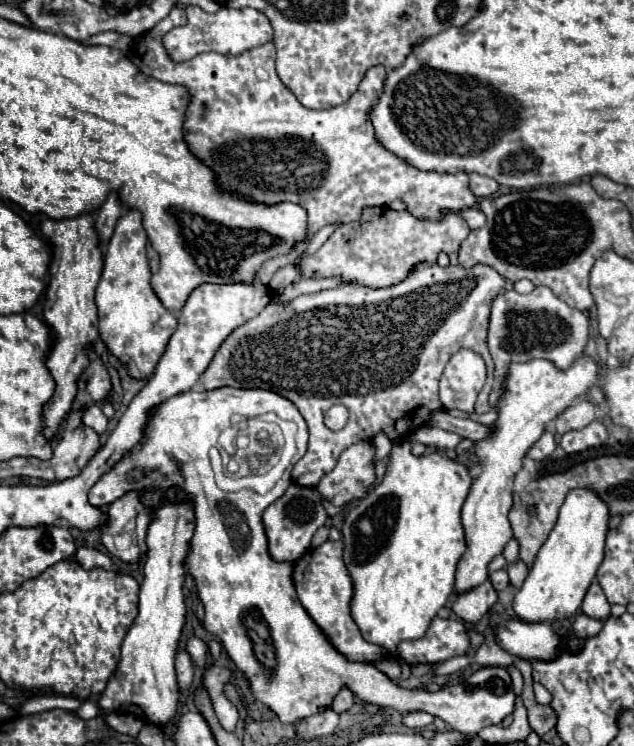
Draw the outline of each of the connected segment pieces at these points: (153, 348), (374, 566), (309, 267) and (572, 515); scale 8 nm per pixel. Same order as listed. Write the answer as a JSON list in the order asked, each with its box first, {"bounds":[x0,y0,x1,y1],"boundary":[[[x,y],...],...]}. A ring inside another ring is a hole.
[{"bounds":[95,207,177,379],"boundary":[[[127,207],[125,215],[121,215],[115,225],[113,237],[107,243],[105,267],[95,297],[101,339],[107,343],[109,351],[127,365],[129,375],[135,379],[143,379],[153,373],[171,333],[177,327],[177,317],[161,305],[149,285],[151,271],[147,265],[145,243],[147,235],[141,225],[141,213]]]},{"bounds":[341,437,473,649],"boundary":[[[407,437],[393,443],[391,463],[387,463],[383,481],[363,501],[349,509],[341,529],[345,543],[345,565],[355,585],[351,615],[367,641],[385,649],[395,649],[395,645],[403,639],[421,639],[431,619],[447,603],[455,591],[453,581],[457,563],[465,553],[461,507],[471,485],[473,477],[467,465],[441,453],[413,455],[411,441]]]},{"bounds":[297,207,469,289],"boundary":[[[365,207],[359,221],[337,227],[317,253],[299,261],[297,269],[301,279],[339,277],[343,283],[381,289],[409,277],[409,269],[415,269],[419,263],[437,261],[441,251],[455,253],[469,231],[459,215],[447,215],[441,221],[421,221],[409,211],[397,211],[397,217],[387,219],[381,207]]]},{"bounds":[513,487,609,623],"boundary":[[[577,487],[567,493],[553,531],[539,549],[521,591],[515,595],[513,609],[519,619],[531,623],[557,621],[571,617],[581,607],[581,601],[595,579],[597,567],[603,561],[609,517],[609,505],[605,505],[593,489]]]}]

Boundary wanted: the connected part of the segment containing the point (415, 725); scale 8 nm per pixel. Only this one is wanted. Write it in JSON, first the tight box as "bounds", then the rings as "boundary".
{"bounds":[403,711,435,729],"boundary":[[[413,711],[413,713],[407,713],[407,715],[405,715],[403,723],[405,723],[407,727],[411,727],[411,729],[423,729],[423,727],[431,725],[433,719],[435,719],[435,717],[429,715],[429,713],[425,713],[425,711]]]}

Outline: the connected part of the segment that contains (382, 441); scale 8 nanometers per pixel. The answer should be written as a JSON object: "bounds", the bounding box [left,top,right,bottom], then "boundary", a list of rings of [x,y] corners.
{"bounds":[373,433,391,461],"boundary":[[[377,433],[373,439],[373,445],[375,445],[375,461],[387,457],[391,451],[391,439],[385,433]]]}

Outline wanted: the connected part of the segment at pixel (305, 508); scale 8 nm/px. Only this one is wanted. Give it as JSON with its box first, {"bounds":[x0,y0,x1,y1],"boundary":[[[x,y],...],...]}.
{"bounds":[263,483,327,563],"boundary":[[[291,483],[285,495],[279,497],[275,503],[271,503],[263,513],[263,527],[269,543],[269,555],[273,557],[273,561],[279,563],[299,561],[307,553],[311,537],[325,521],[327,521],[327,513],[321,507],[321,495],[317,491],[311,491],[309,487]]]}

